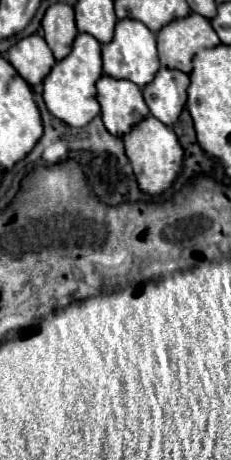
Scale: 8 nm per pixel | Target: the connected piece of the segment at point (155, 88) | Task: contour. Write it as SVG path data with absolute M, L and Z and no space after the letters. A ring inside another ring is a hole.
M161 67L155 79L143 87L143 99L153 117L157 117L165 125L173 125L187 101L187 87L187 73Z

